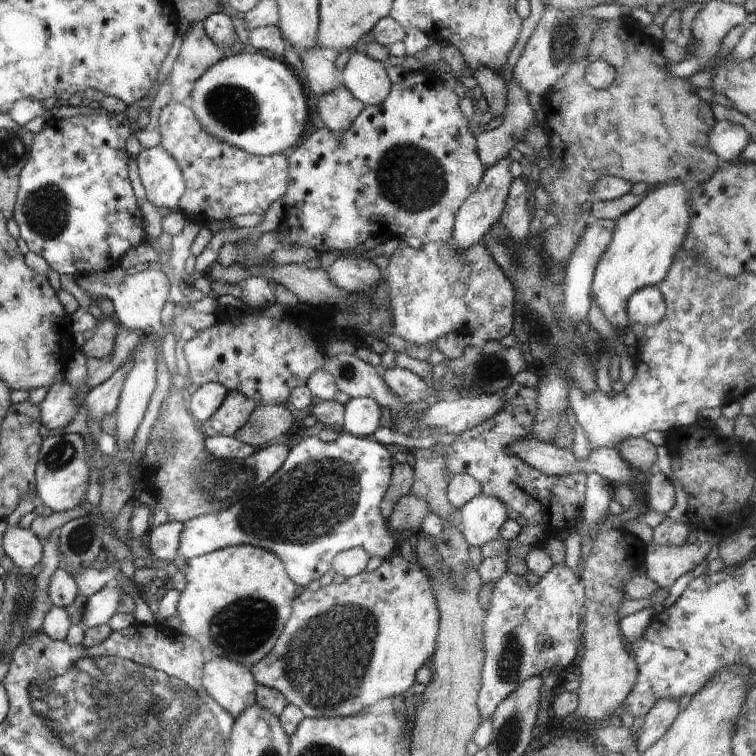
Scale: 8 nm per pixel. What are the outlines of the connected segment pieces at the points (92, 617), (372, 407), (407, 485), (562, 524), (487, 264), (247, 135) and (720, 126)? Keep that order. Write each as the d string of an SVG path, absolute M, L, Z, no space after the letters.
M114 582L88 597L80 626L87 628L107 623L110 617L116 613L123 594L122 588Z
M352 397L345 404L343 428L357 437L370 437L380 427L381 406L370 397Z
M411 462L398 463L393 467L389 487L386 489L380 505L381 515L386 520L389 519L396 501L411 492L413 479Z
M513 381L502 393L503 405L488 420L456 435L451 444L440 444L448 475L471 474L481 484L481 494L500 499L507 506L507 516L521 526L518 542L538 548L549 538L571 533L584 512L586 476L576 471L564 476L550 476L526 464L509 449L513 442L534 439L533 424L537 413L537 390Z
M482 242L467 249L456 249L448 243L423 243L418 250L409 245L399 248L389 257L386 286L390 297L390 311L396 334L411 347L426 347L437 338L457 332L474 335L482 340L502 340L513 332L514 289L503 270L496 264Z
M254 52L224 57L211 66L196 82L191 92L192 105L196 118L214 137L248 154L272 156L288 154L298 144L304 134L306 122L311 116L308 111L308 88L300 82L295 70L280 62Z
M715 121L708 137L712 150L729 162L740 160L741 152L750 139L743 126L730 121Z

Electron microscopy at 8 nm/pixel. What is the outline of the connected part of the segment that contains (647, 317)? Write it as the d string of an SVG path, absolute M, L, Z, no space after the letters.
M657 285L640 288L627 300L627 316L632 324L652 326L664 318L665 312L666 303Z

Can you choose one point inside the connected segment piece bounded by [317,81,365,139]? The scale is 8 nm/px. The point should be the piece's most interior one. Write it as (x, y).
(338, 109)

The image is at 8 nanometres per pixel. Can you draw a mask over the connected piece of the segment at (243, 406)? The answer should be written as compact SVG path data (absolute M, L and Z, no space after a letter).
M229 391L218 410L208 420L199 424L199 429L205 437L234 437L236 431L248 422L256 407L257 404L242 393Z

